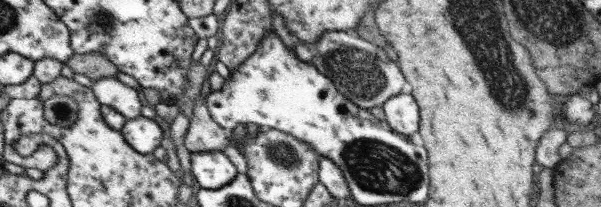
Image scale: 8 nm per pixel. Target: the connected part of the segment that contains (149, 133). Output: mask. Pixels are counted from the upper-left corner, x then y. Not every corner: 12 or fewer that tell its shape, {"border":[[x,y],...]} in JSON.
{"border":[[127,119],[119,132],[140,154],[160,146],[164,133],[154,119]]}

